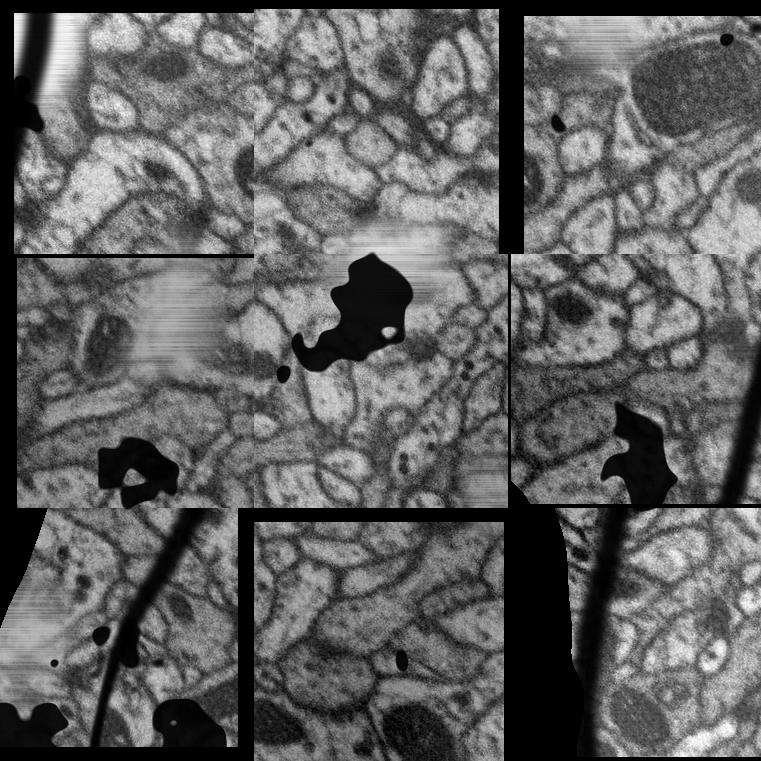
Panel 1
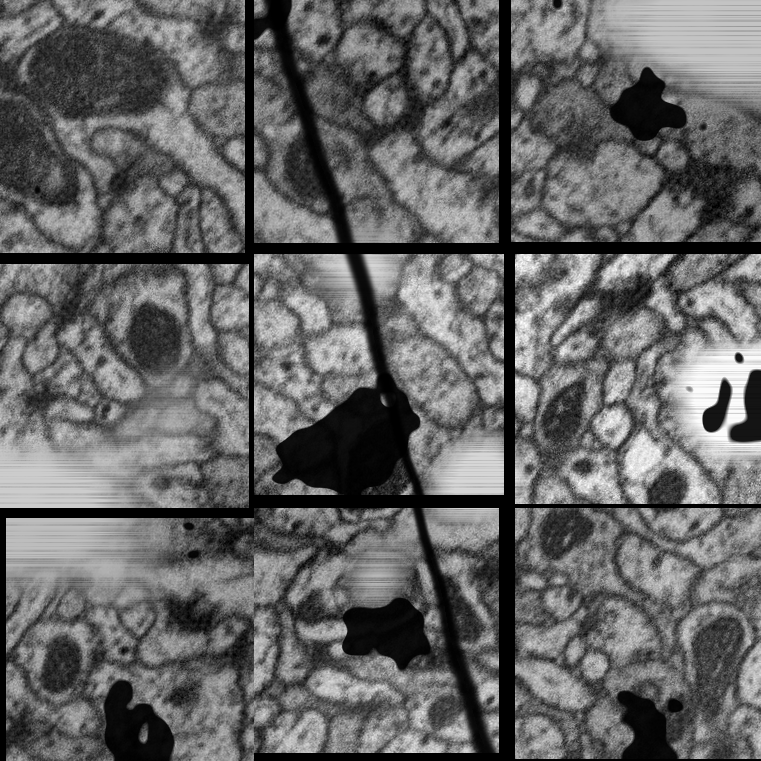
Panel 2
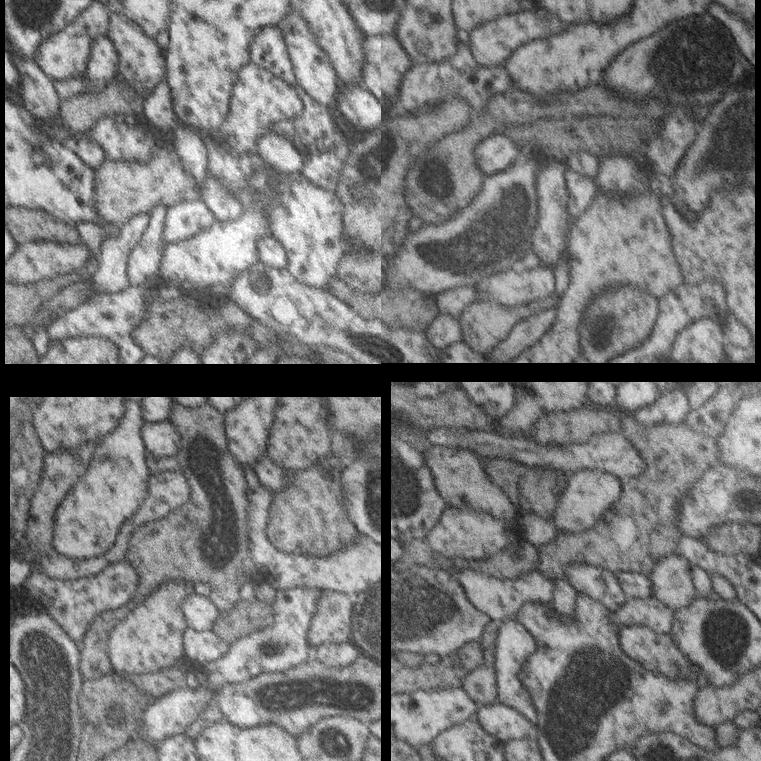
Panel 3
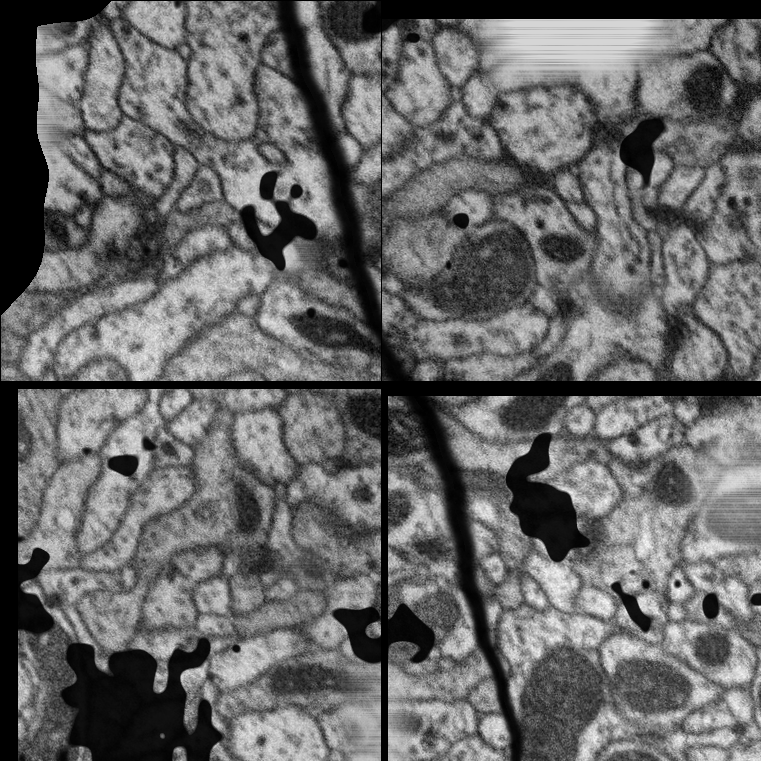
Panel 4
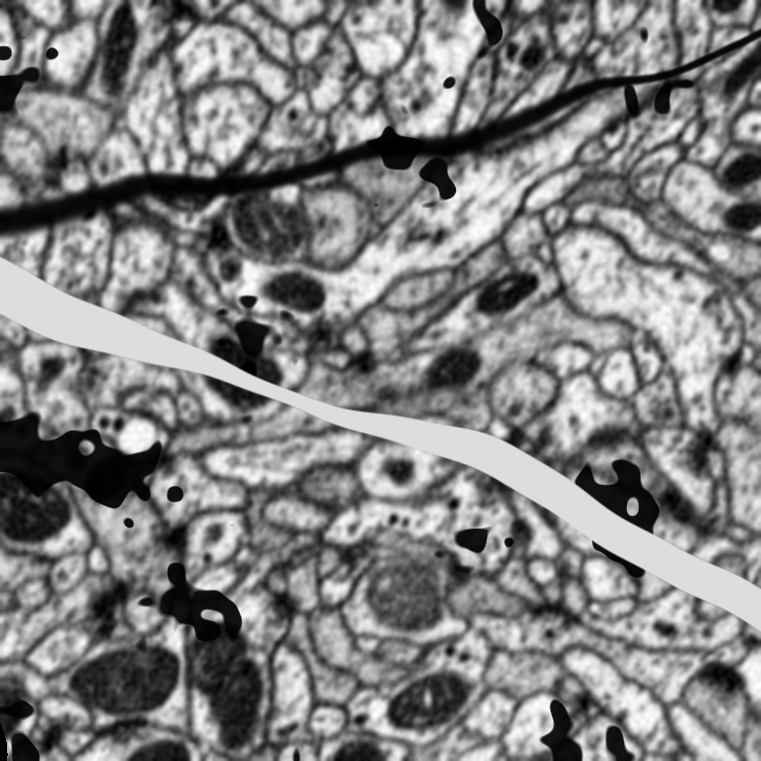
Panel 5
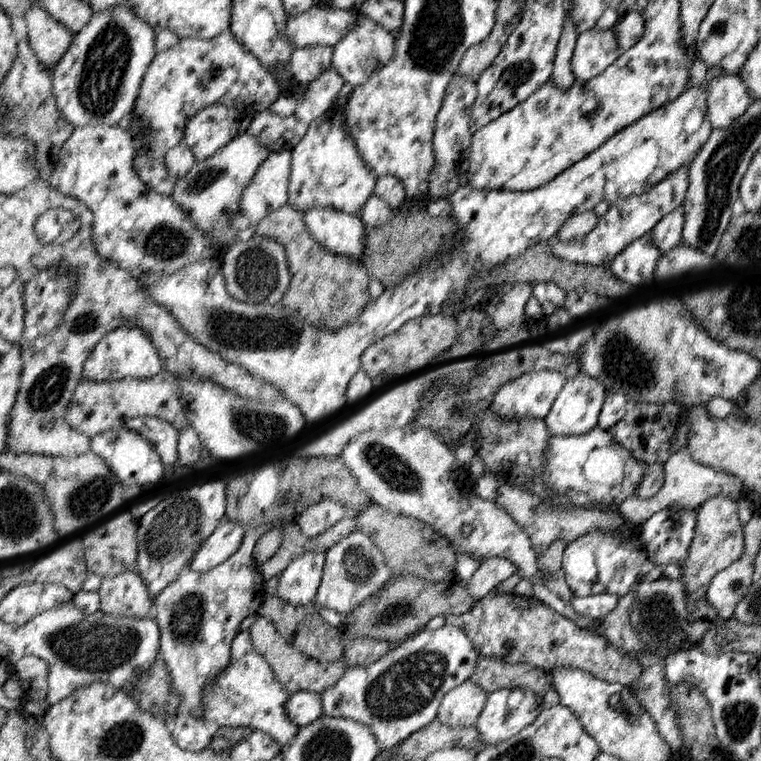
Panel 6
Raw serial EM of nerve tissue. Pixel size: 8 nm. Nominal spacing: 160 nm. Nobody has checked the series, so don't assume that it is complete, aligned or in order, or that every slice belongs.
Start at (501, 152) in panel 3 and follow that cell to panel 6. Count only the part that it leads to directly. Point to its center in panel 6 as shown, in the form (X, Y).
(343, 233)

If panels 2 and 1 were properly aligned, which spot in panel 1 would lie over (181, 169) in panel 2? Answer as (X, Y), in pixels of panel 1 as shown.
(632, 174)

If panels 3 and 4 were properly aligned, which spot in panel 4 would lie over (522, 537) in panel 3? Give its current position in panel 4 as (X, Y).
(495, 558)

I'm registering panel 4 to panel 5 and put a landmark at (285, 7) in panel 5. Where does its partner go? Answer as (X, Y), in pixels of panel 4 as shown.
(469, 36)

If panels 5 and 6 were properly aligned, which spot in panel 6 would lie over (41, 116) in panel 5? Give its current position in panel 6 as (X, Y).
(25, 109)

